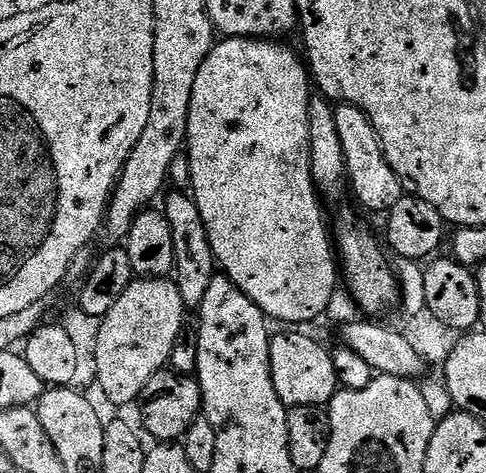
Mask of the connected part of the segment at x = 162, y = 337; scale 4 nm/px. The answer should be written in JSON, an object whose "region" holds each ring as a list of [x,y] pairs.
{"region":[[[134,278],[133,284],[123,289],[123,297],[115,301],[111,313],[100,320],[97,344],[93,347],[93,363],[97,366],[97,383],[101,391],[117,407],[136,404],[143,389],[155,373],[166,370],[175,337],[186,326],[187,308],[172,278]]]}

